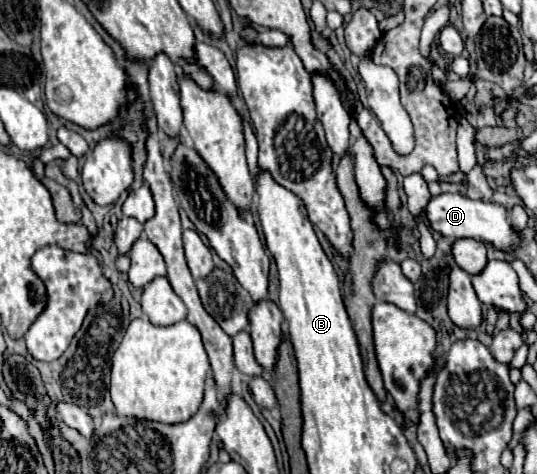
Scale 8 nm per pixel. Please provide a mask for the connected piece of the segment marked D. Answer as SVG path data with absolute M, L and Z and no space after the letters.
M440 193L440 195L428 199L428 205L424 207L424 215L426 215L426 221L432 231L436 231L442 237L448 237L452 241L470 237L480 243L494 245L496 249L506 249L506 251L512 251L518 245L518 233L510 227L506 209L496 203L474 201L474 199L470 199L466 195L458 195L458 193Z

